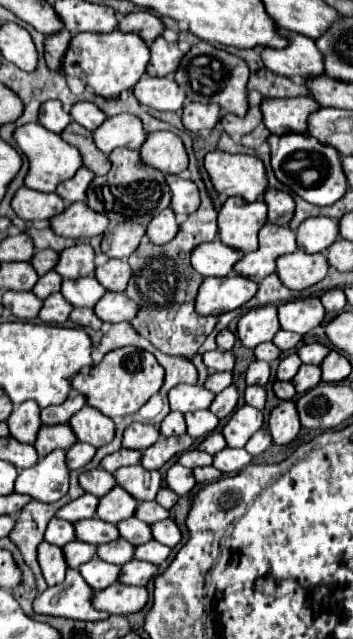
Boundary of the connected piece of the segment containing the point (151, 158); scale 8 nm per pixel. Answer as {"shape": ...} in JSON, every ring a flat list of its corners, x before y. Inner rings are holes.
{"shape":[[153,132,147,136,147,142,141,148,143,162,155,166,163,174,181,174,187,164,187,152,183,142,173,132]]}

